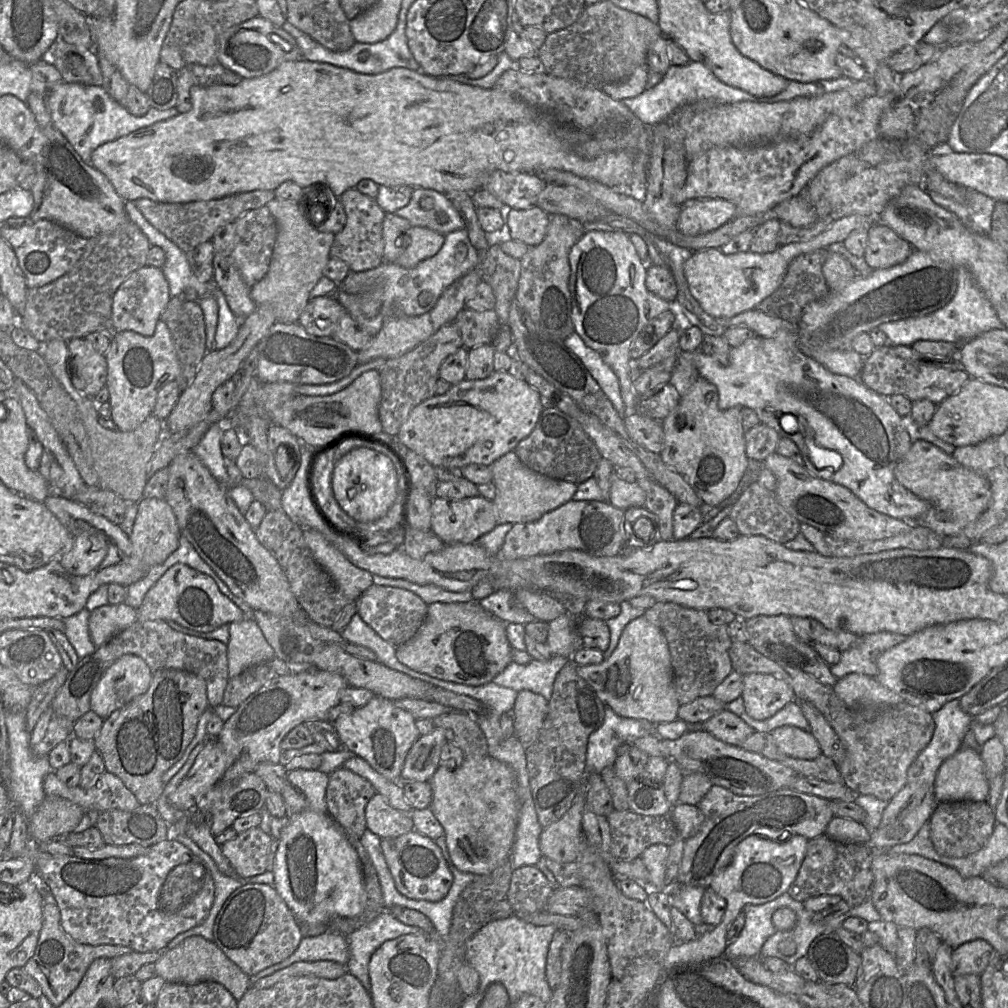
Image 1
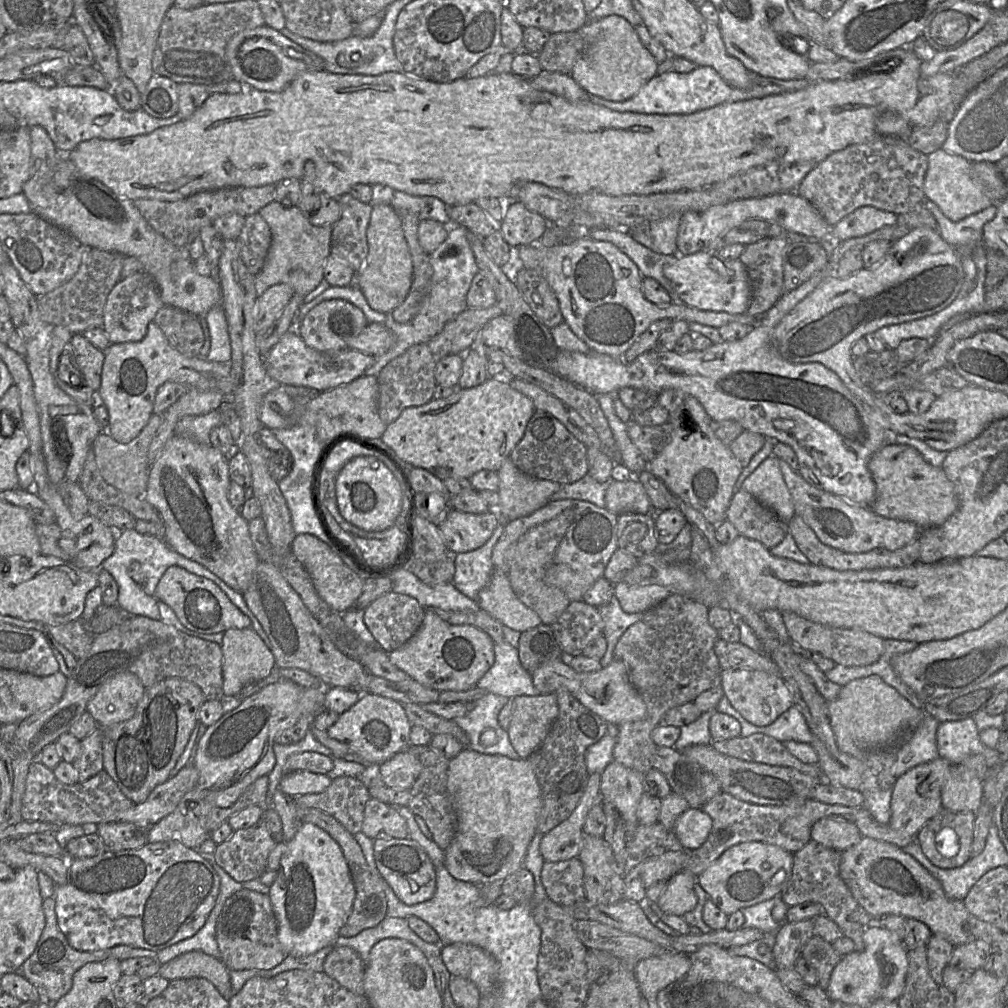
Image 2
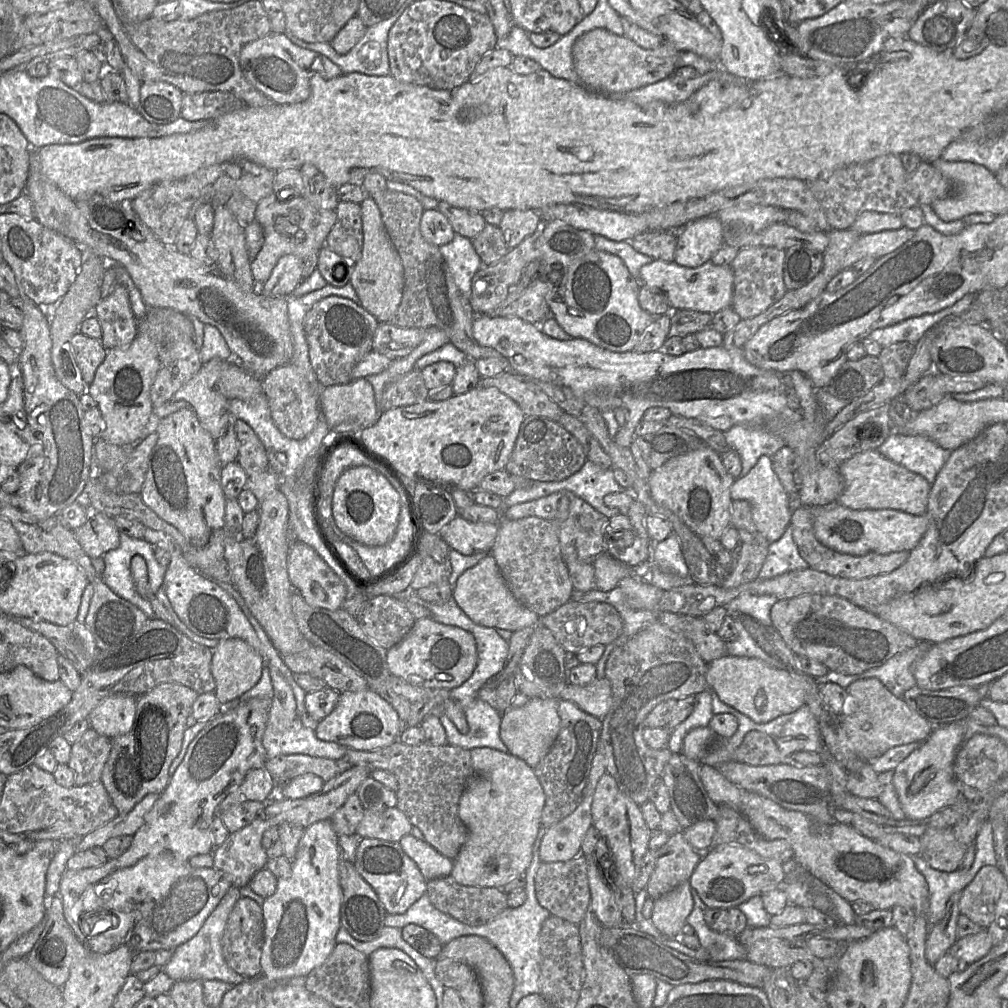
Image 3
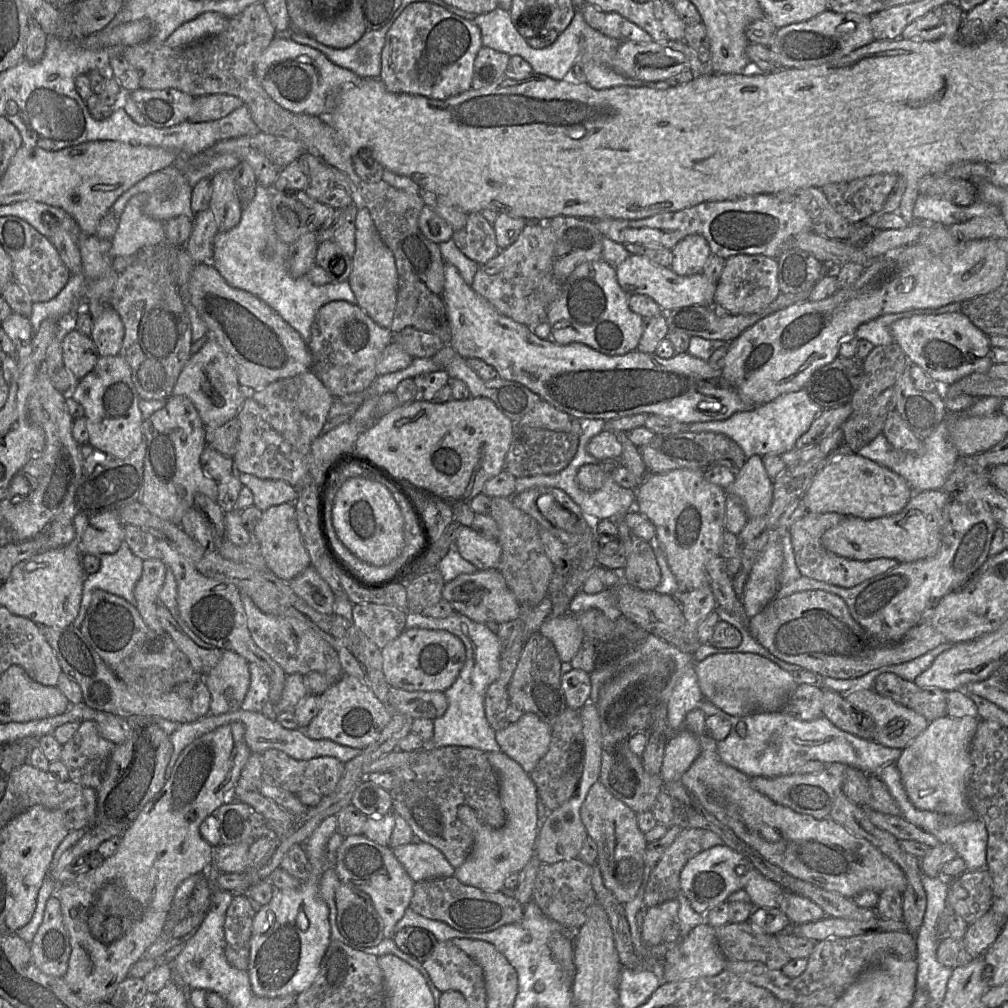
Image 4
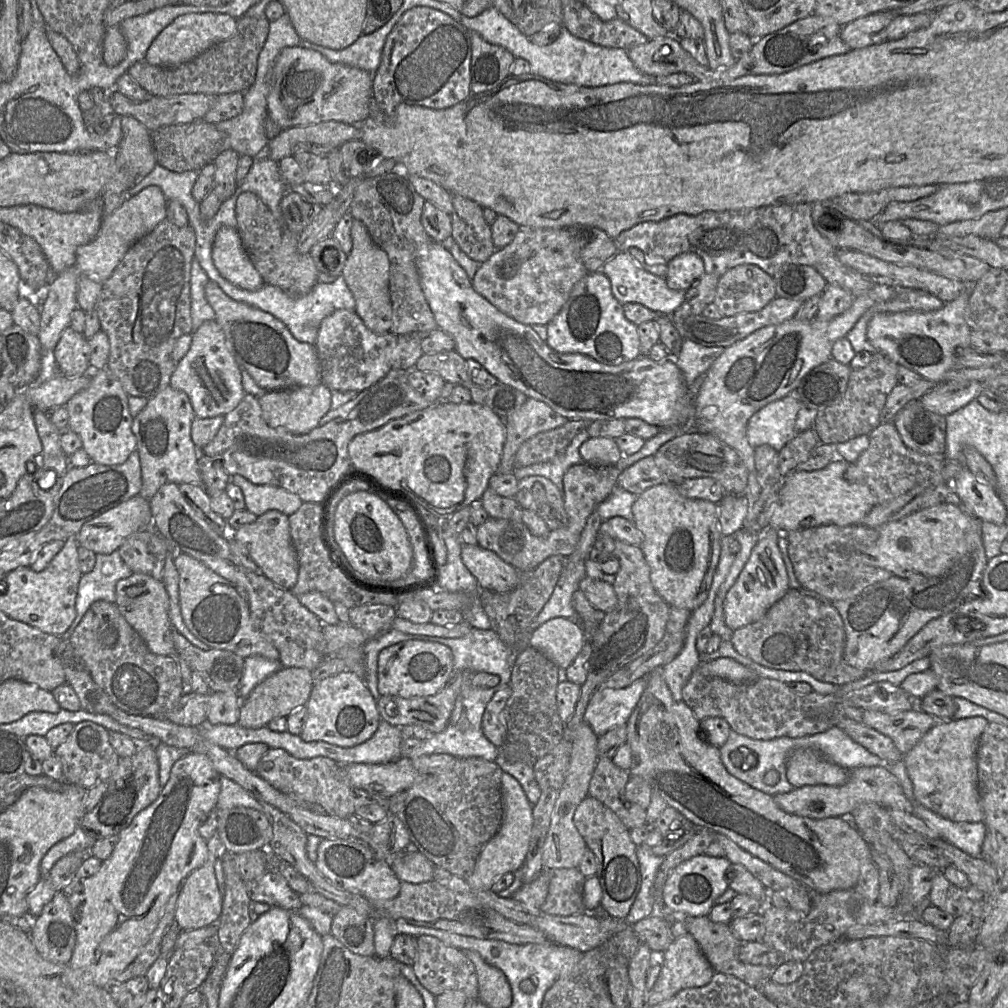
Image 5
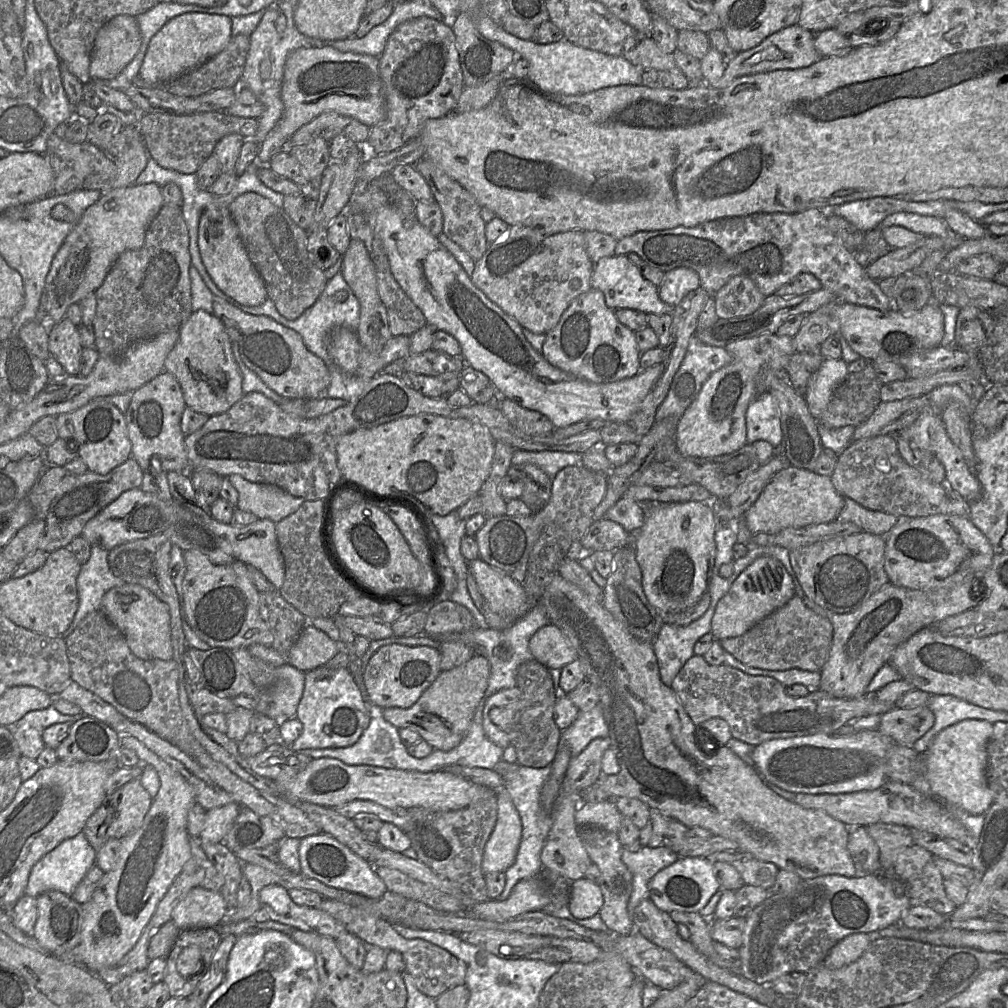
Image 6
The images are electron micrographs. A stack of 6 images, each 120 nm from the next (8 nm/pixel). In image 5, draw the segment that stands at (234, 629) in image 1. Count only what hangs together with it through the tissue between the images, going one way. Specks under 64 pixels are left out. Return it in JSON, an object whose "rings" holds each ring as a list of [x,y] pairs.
{"rings":[[[238,691],[211,692],[206,723],[233,725],[238,722],[240,697]]]}

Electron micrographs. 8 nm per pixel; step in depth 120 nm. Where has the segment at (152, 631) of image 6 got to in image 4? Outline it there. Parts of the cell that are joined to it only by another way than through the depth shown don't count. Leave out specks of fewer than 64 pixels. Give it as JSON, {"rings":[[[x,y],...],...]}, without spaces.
{"rings":[[[148,559],[143,563],[140,579],[135,585],[135,607],[147,627],[155,632],[163,632],[157,617],[158,595],[166,576],[166,564],[161,559]]]}

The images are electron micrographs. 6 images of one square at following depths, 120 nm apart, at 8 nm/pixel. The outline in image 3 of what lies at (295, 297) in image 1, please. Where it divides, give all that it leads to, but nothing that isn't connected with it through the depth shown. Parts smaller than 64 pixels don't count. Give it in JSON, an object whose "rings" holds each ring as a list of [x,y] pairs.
{"rings":[[[273,192],[258,202],[255,220],[263,227],[264,244],[251,261],[250,268],[255,282],[262,285],[282,256],[292,254],[303,262],[311,255],[318,256],[337,220],[337,213],[336,210],[315,208],[303,195],[285,202],[279,201]]]}

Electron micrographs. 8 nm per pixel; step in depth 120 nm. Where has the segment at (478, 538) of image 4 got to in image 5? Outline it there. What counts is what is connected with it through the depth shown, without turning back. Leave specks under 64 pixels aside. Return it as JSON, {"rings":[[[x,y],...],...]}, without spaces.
{"rings":[[[462,544],[461,559],[480,587],[498,593],[512,591],[519,585],[519,572],[495,552],[478,544]]]}

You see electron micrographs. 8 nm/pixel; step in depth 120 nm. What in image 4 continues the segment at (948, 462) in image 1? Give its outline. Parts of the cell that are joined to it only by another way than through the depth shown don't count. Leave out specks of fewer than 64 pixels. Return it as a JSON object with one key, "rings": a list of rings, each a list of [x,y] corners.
{"rings":[[[846,454],[825,466],[802,495],[808,512],[834,512],[870,520],[899,513],[914,494],[909,483],[891,469],[858,454]]]}

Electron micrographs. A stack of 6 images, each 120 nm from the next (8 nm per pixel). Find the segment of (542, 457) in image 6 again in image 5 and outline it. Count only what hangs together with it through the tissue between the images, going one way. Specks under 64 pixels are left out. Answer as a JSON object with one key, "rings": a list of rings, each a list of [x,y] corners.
{"rings":[[[587,430],[576,435],[567,448],[553,459],[526,467],[515,468],[513,474],[517,481],[528,476],[543,476],[550,480],[563,495],[563,477],[573,465],[585,463],[580,455],[580,447],[590,439]]]}

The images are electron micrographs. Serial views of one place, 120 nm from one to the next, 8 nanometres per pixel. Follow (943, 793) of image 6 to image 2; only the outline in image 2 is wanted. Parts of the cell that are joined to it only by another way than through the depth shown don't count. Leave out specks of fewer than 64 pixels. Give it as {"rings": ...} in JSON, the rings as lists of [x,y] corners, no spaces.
{"rings":[[[942,757],[917,765],[896,779],[891,796],[891,818],[889,826],[894,830],[915,837],[924,824],[943,807],[942,786],[952,764]]]}

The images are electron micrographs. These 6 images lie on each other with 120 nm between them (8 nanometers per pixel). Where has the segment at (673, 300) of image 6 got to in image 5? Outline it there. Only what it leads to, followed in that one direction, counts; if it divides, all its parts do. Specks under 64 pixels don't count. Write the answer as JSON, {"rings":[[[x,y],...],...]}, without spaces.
{"rings":[[[685,252],[668,263],[665,279],[670,289],[687,291],[704,273],[702,258],[695,253]]]}

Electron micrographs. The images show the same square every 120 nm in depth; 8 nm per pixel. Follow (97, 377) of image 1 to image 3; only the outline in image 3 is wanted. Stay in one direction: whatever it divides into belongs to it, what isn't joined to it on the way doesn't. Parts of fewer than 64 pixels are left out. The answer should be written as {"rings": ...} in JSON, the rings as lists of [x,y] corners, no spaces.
{"rings":[[[81,331],[73,335],[70,343],[82,379],[88,386],[94,380],[95,373],[104,361],[107,350],[100,340],[88,337]]]}

